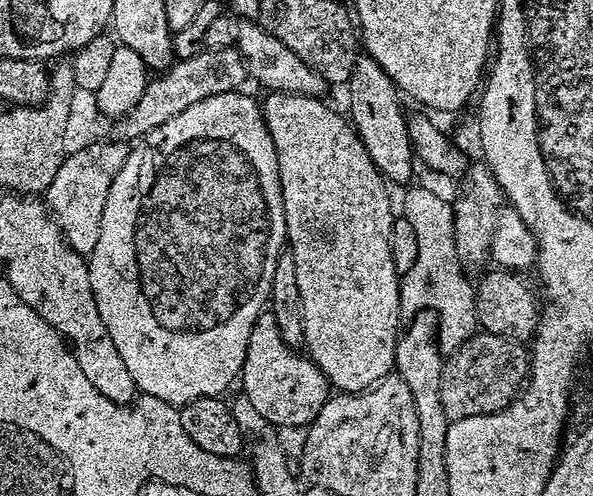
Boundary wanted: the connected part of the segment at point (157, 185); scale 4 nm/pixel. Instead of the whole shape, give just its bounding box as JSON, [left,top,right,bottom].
[87,90,288,406]

